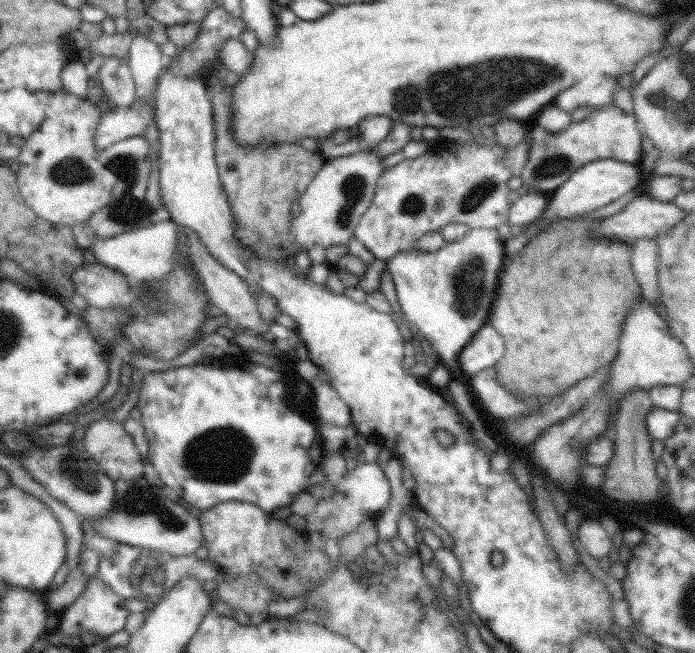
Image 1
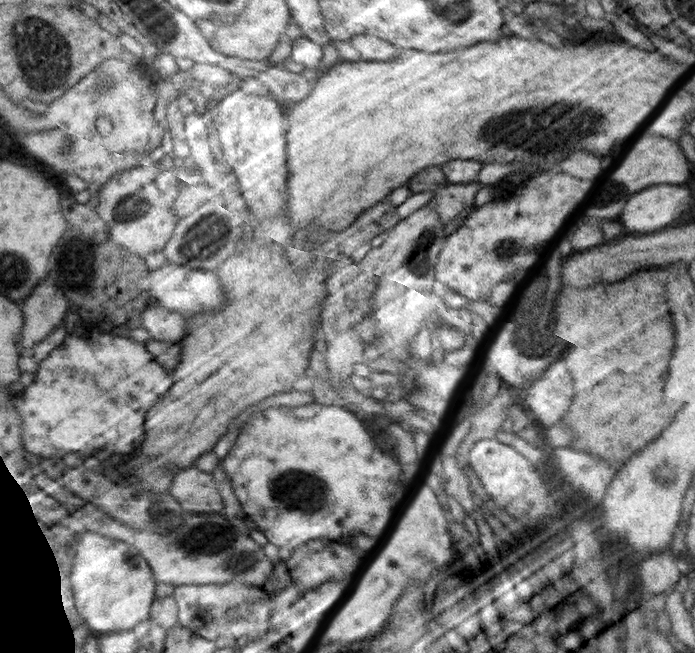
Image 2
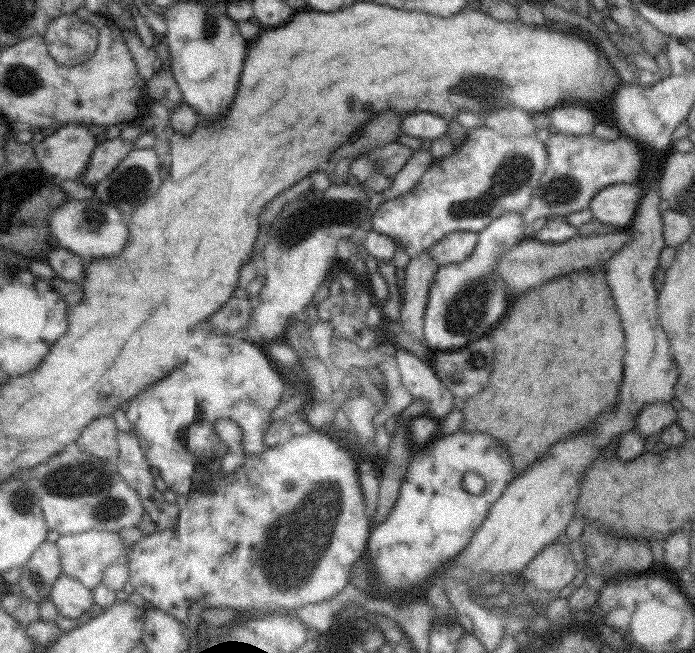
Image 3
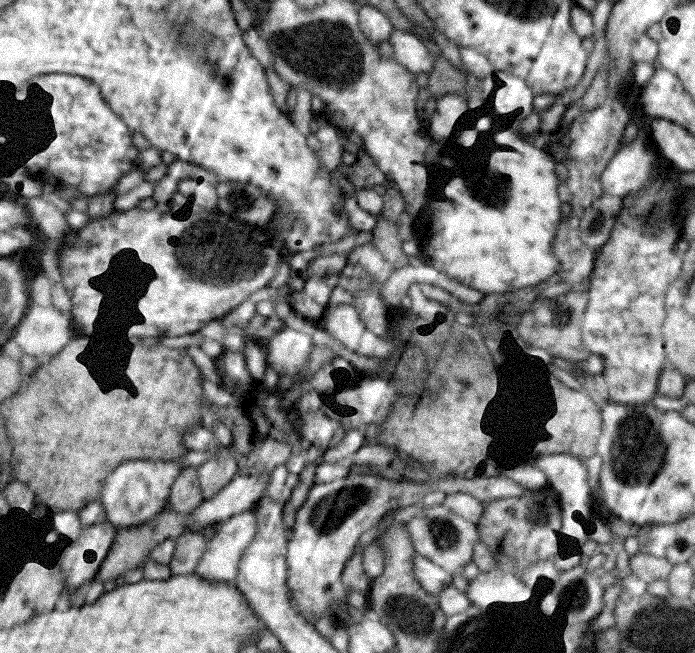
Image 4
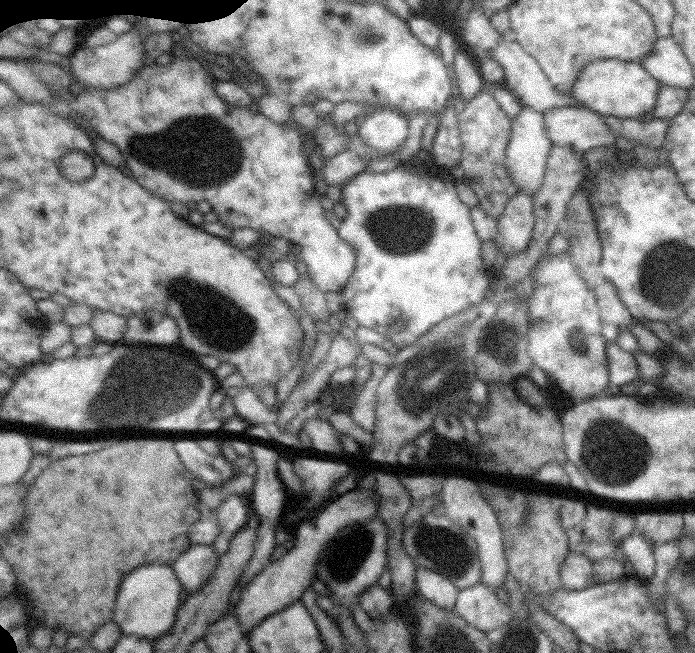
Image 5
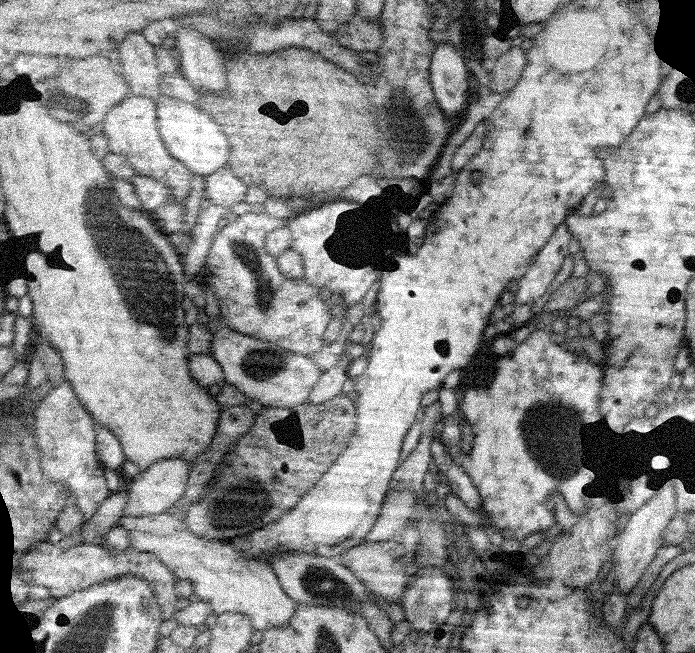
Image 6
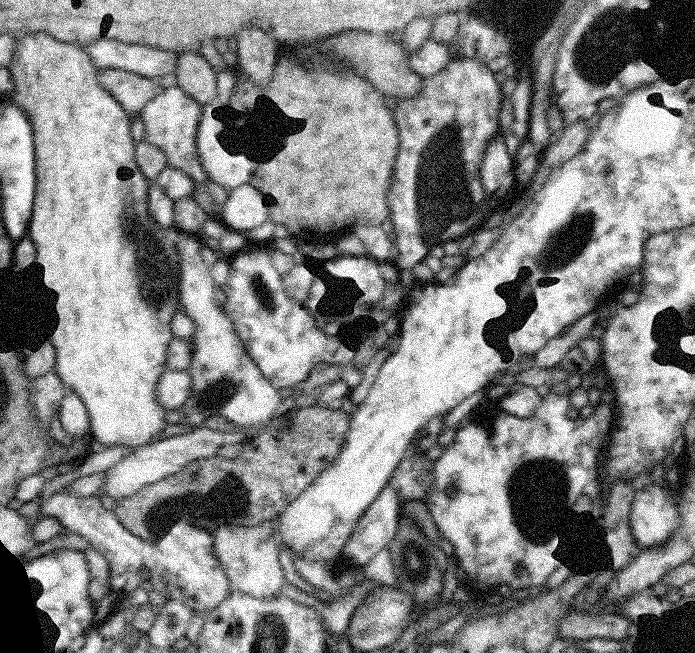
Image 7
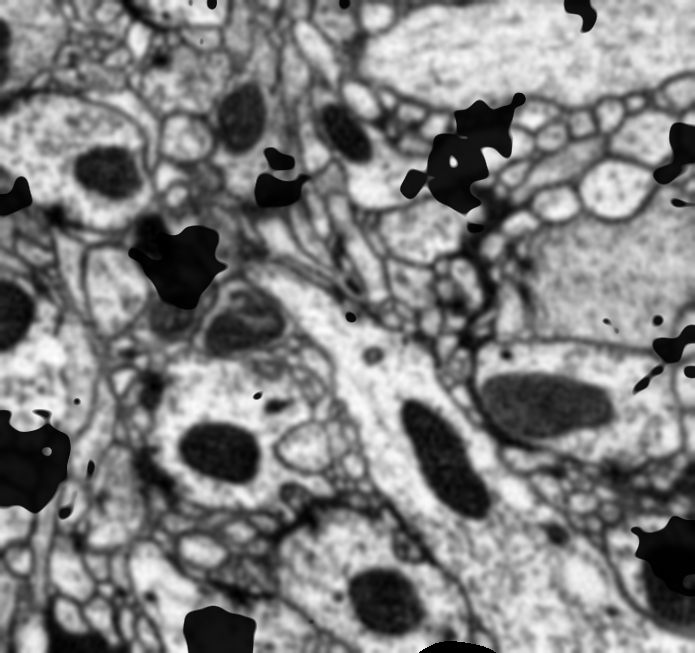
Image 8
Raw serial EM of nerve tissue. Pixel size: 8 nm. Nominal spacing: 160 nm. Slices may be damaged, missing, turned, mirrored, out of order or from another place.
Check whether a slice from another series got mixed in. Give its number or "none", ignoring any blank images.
none

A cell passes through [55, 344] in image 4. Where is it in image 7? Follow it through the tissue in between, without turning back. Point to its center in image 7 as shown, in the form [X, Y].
[429, 59]

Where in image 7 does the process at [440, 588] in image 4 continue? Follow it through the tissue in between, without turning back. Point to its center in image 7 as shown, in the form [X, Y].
[175, 385]

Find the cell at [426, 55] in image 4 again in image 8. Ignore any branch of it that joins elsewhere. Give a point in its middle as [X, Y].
[257, 651]

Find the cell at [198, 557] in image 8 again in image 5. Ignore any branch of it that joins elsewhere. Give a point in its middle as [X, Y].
[384, 130]

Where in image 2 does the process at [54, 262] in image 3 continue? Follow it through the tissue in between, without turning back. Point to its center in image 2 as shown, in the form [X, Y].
[162, 325]

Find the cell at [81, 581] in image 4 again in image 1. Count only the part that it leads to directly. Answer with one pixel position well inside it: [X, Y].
[610, 133]

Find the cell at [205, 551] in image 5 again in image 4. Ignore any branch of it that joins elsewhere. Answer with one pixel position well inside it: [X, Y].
[183, 495]

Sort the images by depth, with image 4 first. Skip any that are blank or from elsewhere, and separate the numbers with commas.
4, 5, 8, 7, 6, 1, 2, 3

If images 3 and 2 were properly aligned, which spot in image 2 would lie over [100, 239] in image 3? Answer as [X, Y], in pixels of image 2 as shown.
[181, 295]

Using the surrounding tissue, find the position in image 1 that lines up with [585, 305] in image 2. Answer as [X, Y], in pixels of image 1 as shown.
[528, 284]

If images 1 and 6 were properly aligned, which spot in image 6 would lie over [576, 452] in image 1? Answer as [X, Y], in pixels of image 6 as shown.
[451, 71]

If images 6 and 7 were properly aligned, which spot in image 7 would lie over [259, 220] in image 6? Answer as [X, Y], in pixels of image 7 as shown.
[276, 247]

